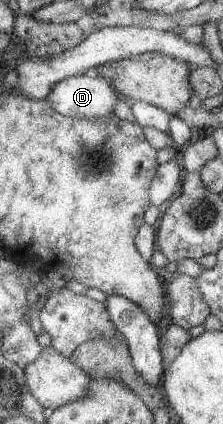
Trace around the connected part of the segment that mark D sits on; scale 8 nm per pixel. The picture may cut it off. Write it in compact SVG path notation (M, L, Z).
M103 76L67 77L47 96L50 111L72 118L95 119L115 115L115 105L122 96Z

